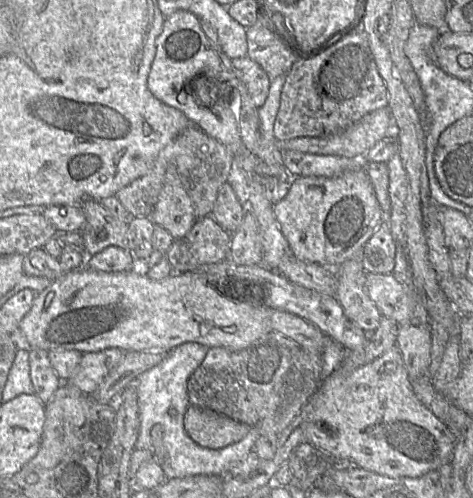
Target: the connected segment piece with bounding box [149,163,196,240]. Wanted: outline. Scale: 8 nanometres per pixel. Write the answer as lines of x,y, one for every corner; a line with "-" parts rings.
173,163
166,168
164,186
149,218
166,229
175,240
185,236
196,222
192,201

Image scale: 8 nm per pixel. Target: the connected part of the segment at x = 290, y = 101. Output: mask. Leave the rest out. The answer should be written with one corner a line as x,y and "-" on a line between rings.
363,30
350,34
324,51
300,56
286,75
273,125
280,143
299,137
324,137
340,133
366,114
388,106
387,88
380,76

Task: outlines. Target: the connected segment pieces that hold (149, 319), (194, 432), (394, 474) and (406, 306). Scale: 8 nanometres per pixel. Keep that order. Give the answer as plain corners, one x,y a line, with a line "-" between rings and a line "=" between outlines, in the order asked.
82,267
67,272
36,293
30,311
20,322
19,332
28,348
47,352
75,350
85,354
107,348
119,348
124,352
171,351
186,342
196,342
207,348
224,347
239,351
271,331
268,327
271,309
265,307
264,303
249,302
242,293
238,295
241,297
239,301
229,299
212,286
199,270
172,273
162,280
151,280
131,269
107,273
=
190,405
184,414
184,429
198,445
221,449
241,441
250,427
208,409
=
397,345
373,362
348,373
334,371
321,382
309,404
310,413
303,424
304,442
354,466
400,481
404,477
419,477
431,470
437,470
452,458
457,434
415,396
=
365,273
364,288
382,316
396,321
399,327
430,325
427,311
417,293
393,273

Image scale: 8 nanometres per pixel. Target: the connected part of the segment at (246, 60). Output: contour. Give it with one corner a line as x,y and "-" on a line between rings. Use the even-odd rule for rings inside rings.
248,55
232,59
236,77
246,85
249,94
257,108
263,106
268,96
270,82
267,73

